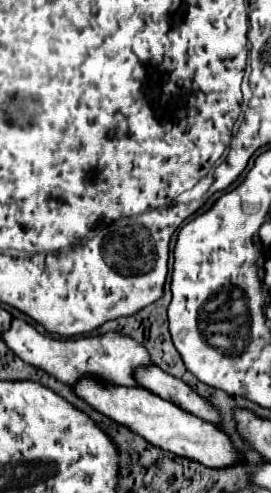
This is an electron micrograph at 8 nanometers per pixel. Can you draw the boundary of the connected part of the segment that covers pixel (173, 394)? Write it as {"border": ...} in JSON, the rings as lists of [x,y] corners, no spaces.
{"border":[[[157,366],[139,368],[135,372],[135,378],[141,382],[143,388],[147,388],[153,394],[181,406],[183,410],[187,410],[187,412],[191,412],[207,422],[213,422],[213,424],[221,422],[217,408],[207,398],[199,396],[189,384],[185,384],[179,378],[173,378],[171,374],[163,372],[161,368],[157,368]]]}

